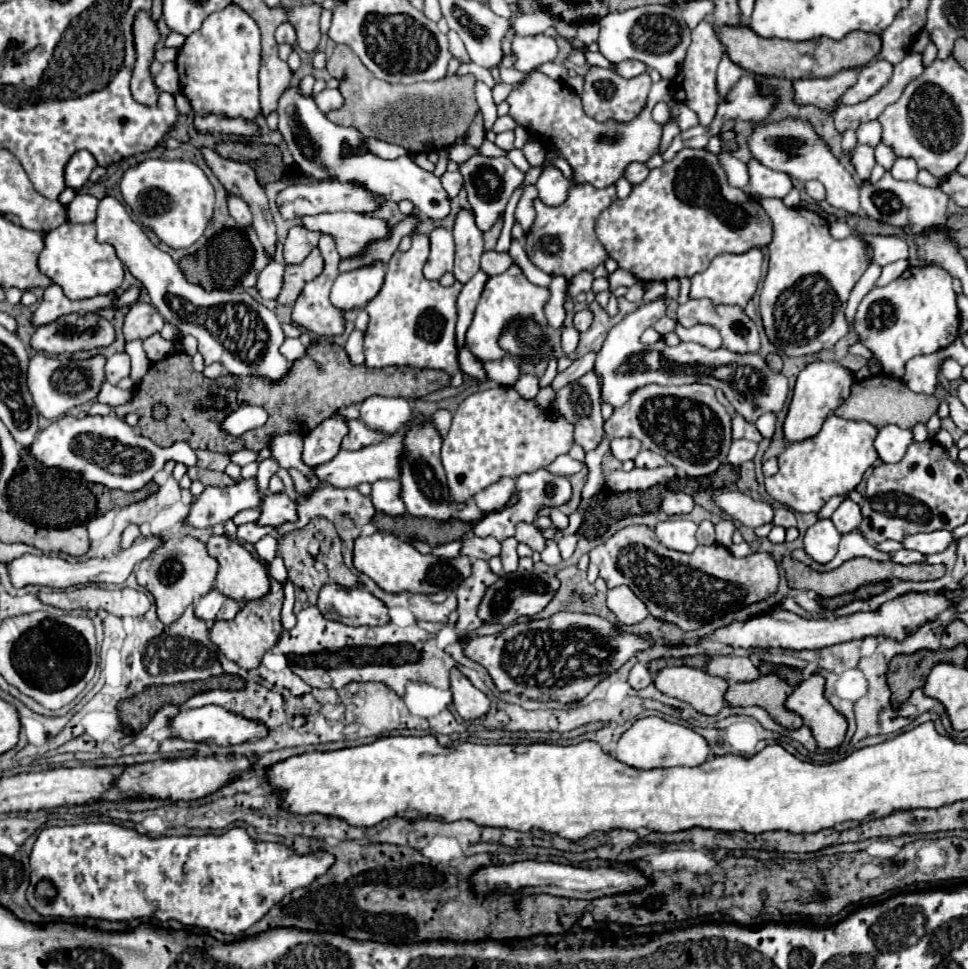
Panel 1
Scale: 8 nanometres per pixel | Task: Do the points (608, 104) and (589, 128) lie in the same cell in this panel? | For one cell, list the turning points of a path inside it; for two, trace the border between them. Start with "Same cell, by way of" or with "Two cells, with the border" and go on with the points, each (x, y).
Two cells, with the border (580, 95), (585, 113), (590, 118), (600, 122), (613, 120), (617, 121), (617, 123), (628, 123), (636, 116), (639, 116), (640, 112), (649, 105)

